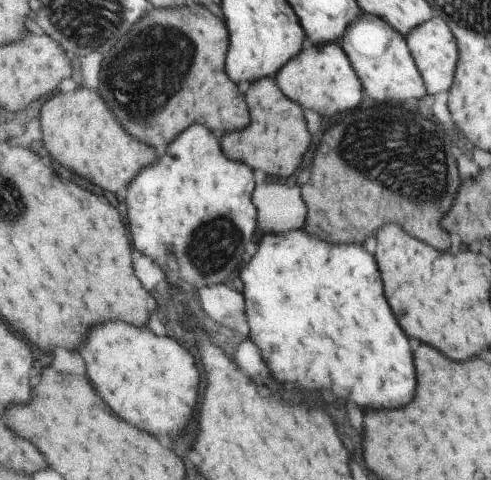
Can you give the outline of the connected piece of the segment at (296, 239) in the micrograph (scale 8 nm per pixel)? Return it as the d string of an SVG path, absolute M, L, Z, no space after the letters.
M290 232L290 234L268 234L262 244L258 256L248 264L244 270L244 282L246 282L246 298L248 298L248 316L250 324L254 330L254 342L260 346L264 360L268 362L274 378L280 384L298 384L302 390L308 392L324 392L324 390L334 390L340 396L346 396L348 402L354 402L358 408L366 410L390 410L390 408L402 408L408 406L414 396L416 396L416 374L414 374L414 362L412 362L412 350L410 342L404 336L402 328L398 326L386 298L384 298L384 288L380 280L380 272L376 268L374 258L362 248L362 246L336 246L330 242L324 242L322 238L316 238L308 232Z

